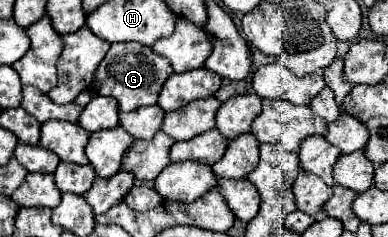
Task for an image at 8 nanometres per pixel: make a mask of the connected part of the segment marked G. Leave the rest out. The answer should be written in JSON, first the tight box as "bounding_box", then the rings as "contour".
{"bounding_box":[92,42,172,112],"contour":[[[118,42],[112,44],[104,60],[96,70],[92,88],[100,96],[114,96],[120,104],[120,112],[130,112],[140,106],[152,106],[158,100],[164,80],[172,74],[172,66],[164,56],[152,52],[152,48],[138,42]]]}

